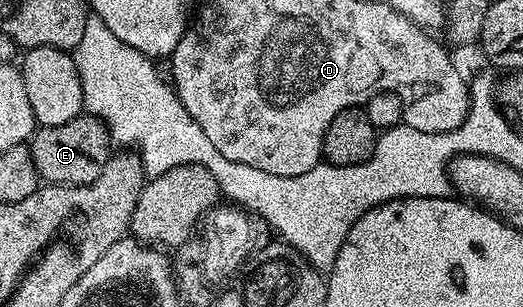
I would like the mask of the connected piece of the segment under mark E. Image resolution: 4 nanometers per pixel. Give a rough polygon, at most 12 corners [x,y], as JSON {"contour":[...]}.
{"contour":[[82,114],[38,127],[29,149],[45,184],[90,184],[109,128]]}

